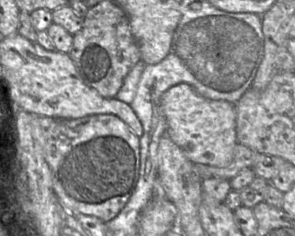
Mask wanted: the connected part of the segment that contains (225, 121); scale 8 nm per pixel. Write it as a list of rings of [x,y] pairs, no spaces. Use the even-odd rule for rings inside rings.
[[[179,83],[163,93],[161,106],[167,123],[167,135],[193,164],[225,167],[232,161],[237,143],[235,104],[207,99],[191,85]]]

